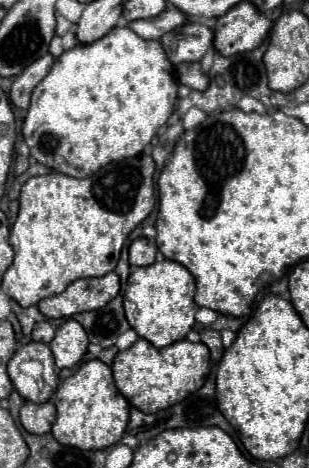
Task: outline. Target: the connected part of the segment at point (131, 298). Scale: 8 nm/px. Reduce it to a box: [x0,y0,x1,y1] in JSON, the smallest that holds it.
[125,260,197,348]

